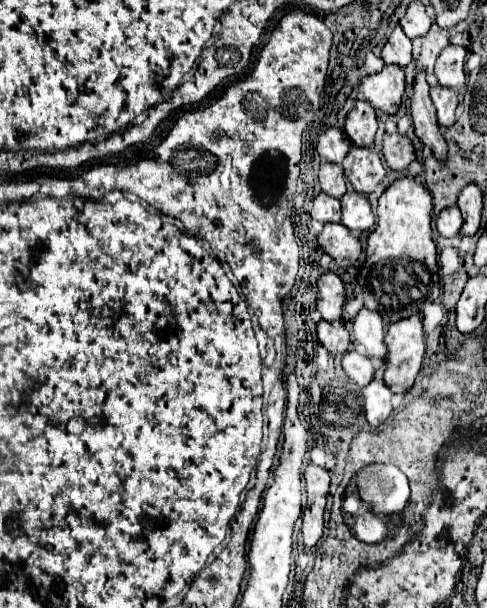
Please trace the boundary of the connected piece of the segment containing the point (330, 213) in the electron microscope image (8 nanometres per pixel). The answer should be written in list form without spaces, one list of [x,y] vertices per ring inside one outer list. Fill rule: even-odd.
[[[320,193],[314,201],[312,201],[312,219],[320,221],[320,223],[340,223],[341,222],[341,206],[338,199],[332,199],[326,193]]]

